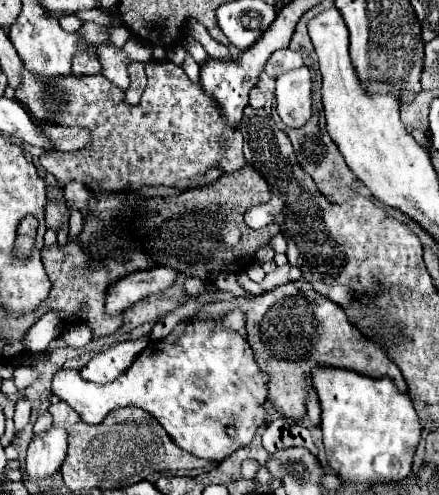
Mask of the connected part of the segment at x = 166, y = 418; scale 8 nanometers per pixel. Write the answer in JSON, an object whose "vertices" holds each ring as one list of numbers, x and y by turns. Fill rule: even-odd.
{"vertices":[[220,316,218,320,216,320,216,318,192,318,192,322,180,322,166,338,150,342,150,344,140,352,140,356,132,362,132,366,130,366,124,374,120,374,116,380,112,380,112,382,108,382,108,384,94,384,94,382,82,380,80,374,78,374,78,370,58,370,52,379,52,394,56,394,60,400,64,400,64,402,68,402,70,406,74,406,74,410,80,414,80,418,82,418,86,424,100,424,100,422,104,420,104,416,106,416,110,410,114,410,114,408,126,408,126,406,142,408,144,412,152,414,152,416,160,422,160,426,170,434,170,438,174,440,174,444,178,444,182,450,186,450,186,452,190,452,190,454,194,454,194,456,198,456,198,458,204,458,204,460,220,462,220,460,228,458,232,452,236,452,238,448,248,446,250,440,254,438,258,426,264,424,264,416,266,416,264,402,266,402,268,390,266,390,266,374,262,374,262,370,258,370,258,366,256,366,256,362,254,362,254,354,252,354,248,342,246,342,246,338,244,338,242,334,238,334,236,330,226,328,226,326,224,326,224,318],[228,426,232,426,232,428,236,430,236,438,232,438,232,436,226,434,226,428,228,428]]}

